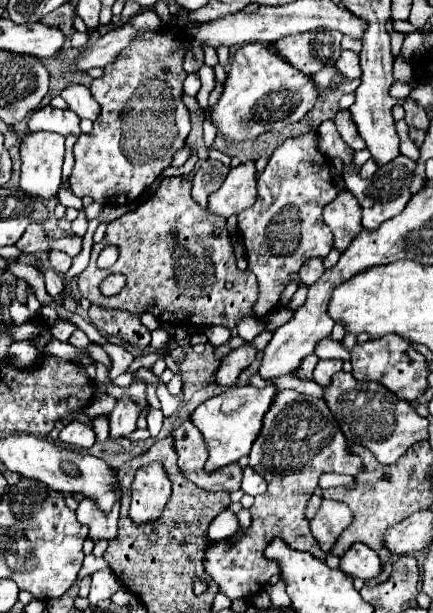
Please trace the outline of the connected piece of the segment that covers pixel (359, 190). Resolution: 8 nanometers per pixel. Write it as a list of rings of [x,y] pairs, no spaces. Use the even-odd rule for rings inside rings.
[[[398,155],[394,161],[382,165],[370,179],[348,179],[348,191],[354,193],[354,197],[358,199],[360,207],[362,207],[362,225],[368,229],[368,231],[374,231],[378,229],[384,221],[400,215],[406,207],[406,203],[410,201],[410,179],[412,179],[412,173],[414,173],[414,167],[416,163],[404,155]]]

